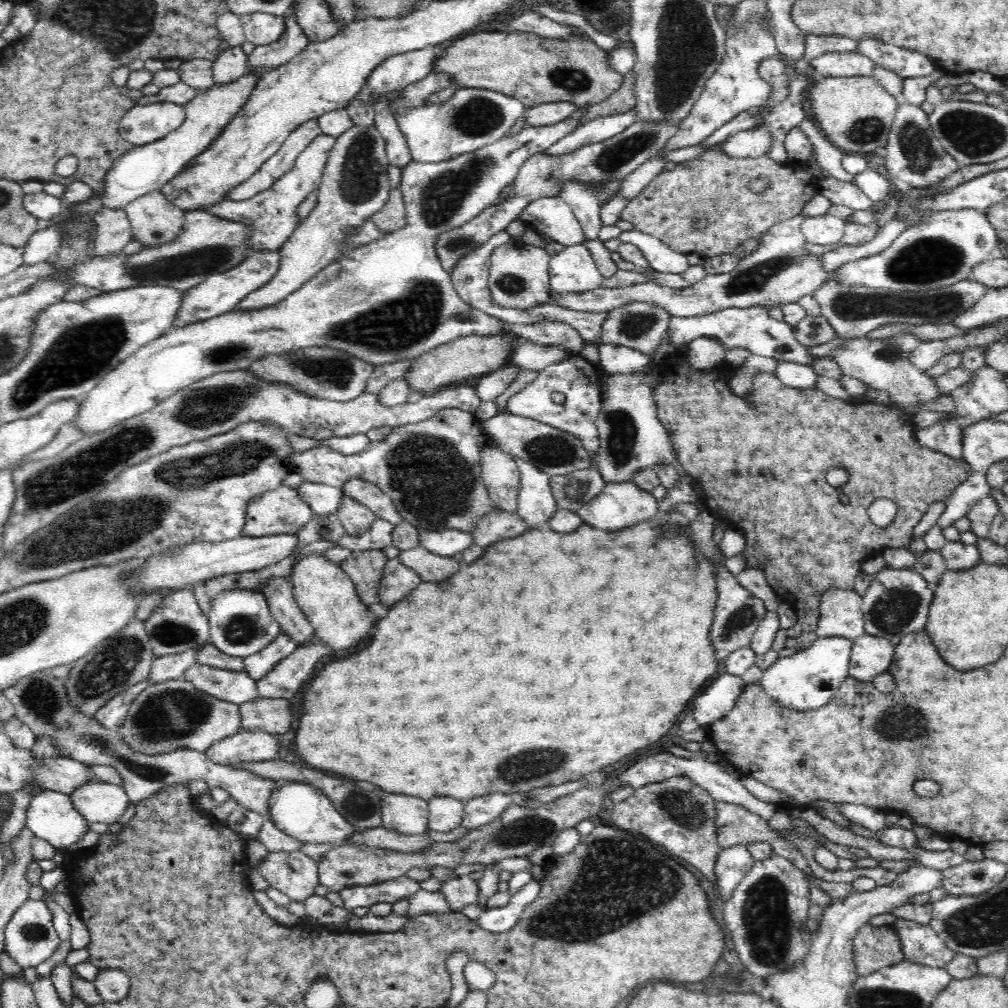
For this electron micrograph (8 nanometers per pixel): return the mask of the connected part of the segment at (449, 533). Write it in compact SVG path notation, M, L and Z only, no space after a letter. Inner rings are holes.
M454 528L448 530L419 529L419 535L420 546L440 556L459 556L461 552L474 545L472 533Z

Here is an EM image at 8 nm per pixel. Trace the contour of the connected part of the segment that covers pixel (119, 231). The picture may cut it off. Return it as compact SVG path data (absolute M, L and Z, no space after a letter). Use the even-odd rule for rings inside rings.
M104 208L95 216L97 234L94 240L94 256L112 260L132 240L130 221L125 209Z

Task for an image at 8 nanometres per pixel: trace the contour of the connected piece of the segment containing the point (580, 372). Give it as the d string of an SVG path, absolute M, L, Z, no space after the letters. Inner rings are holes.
M576 359L560 360L559 363L544 367L528 386L524 386L518 394L514 394L508 400L506 412L538 420L571 436L576 435L595 462L600 448L596 419L602 408L601 377L592 362Z

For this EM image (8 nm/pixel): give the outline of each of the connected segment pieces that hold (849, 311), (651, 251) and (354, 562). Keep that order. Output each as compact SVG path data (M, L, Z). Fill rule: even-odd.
M967 280L927 292L887 290L886 288L867 288L838 284L836 281L824 282L813 292L813 298L821 307L821 315L832 326L835 334L844 339L866 337L871 331L897 323L907 323L915 327L936 327L943 323L952 324L963 312L974 308L988 292L986 285Z
M636 229L623 231L619 238L622 243L637 246L643 253L649 268L661 274L681 274L690 268L685 254L672 250L667 244Z
M355 550L340 562L341 570L352 579L361 602L378 616L386 616L388 612L388 606L380 603L378 593L388 559L383 550Z

